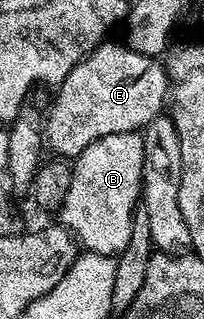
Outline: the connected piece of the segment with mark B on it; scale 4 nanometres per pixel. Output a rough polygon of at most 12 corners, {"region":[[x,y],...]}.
{"region":[[144,137],[87,145],[59,223],[116,257],[142,198]]}

